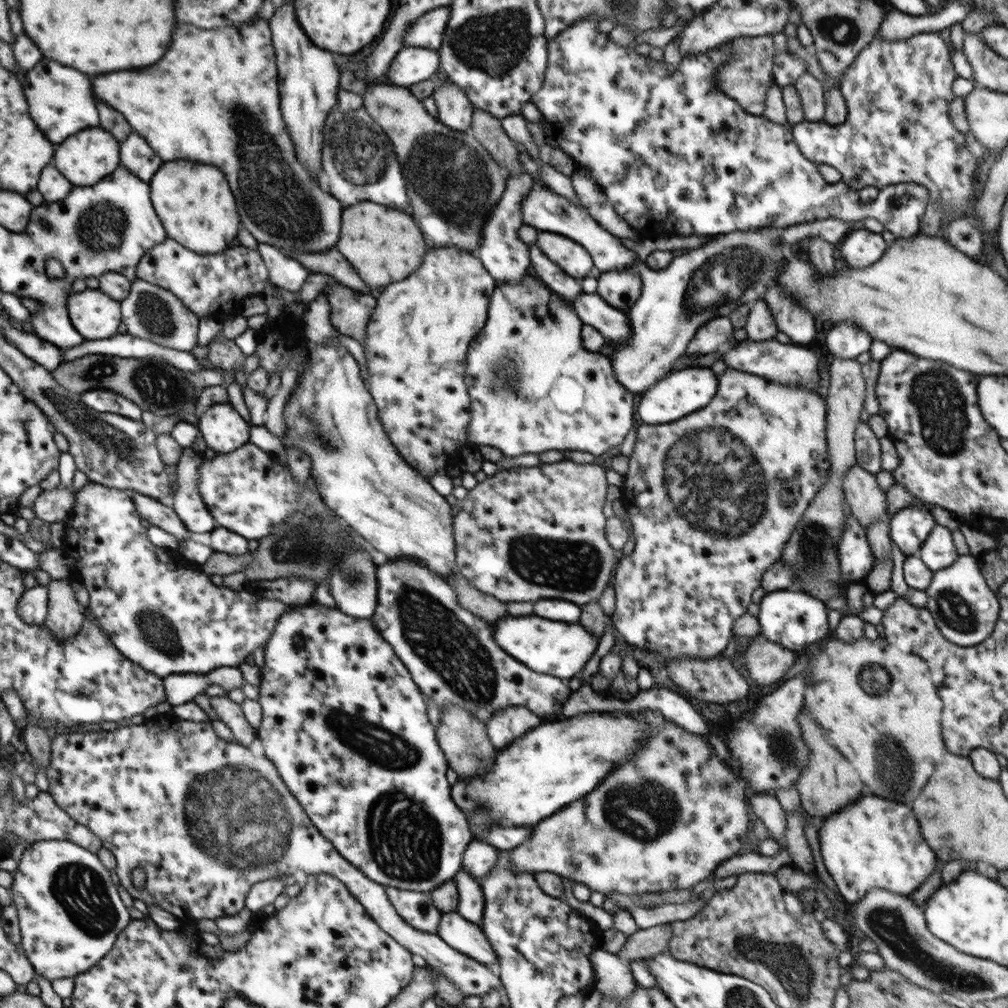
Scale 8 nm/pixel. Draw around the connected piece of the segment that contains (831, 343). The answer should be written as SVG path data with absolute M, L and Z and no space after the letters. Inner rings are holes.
M852 320L842 321L832 326L826 335L825 346L832 357L856 359L863 352L870 350L873 338L866 334Z

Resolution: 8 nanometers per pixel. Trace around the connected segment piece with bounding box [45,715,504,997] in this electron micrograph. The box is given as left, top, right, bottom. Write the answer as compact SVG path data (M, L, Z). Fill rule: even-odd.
M175 716L157 717L153 721L146 721L141 725L133 725L125 723L112 731L102 729L97 732L90 733L67 733L62 735L53 735L51 742L52 756L49 767L45 771L49 780L49 793L53 796L55 803L70 815L78 824L84 825L88 830L91 830L104 844L104 846L112 852L116 861L115 874L121 882L121 886L127 891L128 900L140 900L149 906L158 906L172 914L181 922L187 920L202 920L210 919L215 921L222 917L236 916L246 908L247 895L251 891L251 887L258 882L274 880L274 878L286 877L294 875L296 870L304 870L308 876L310 874L330 874L332 878L338 878L346 888L349 894L352 894L366 913L384 930L394 941L404 946L413 956L418 956L425 960L435 970L441 972L450 982L455 984L455 987L466 997L469 996L484 996L493 988L498 989L503 993L503 982L499 975L495 975L488 967L480 964L477 960L470 958L464 954L451 948L437 934L429 934L420 930L416 930L406 921L402 920L396 913L394 906L390 904L386 890L382 884L378 884L367 878L360 870L357 870L350 862L348 862L335 848L334 845L324 838L319 830L312 824L311 817L306 814L302 805L294 798L294 795L288 790L285 782L280 778L276 766L272 764L265 756L256 757L250 751L248 746L239 743L235 739L233 741L222 740L216 736L210 720L206 722L194 722L184 719L178 719ZM135 868L141 868L146 873L146 884L142 890L136 889L132 884L132 874L129 871Z

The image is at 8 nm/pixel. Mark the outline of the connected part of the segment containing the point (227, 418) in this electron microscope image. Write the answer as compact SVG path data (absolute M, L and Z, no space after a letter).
M210 406L199 418L197 428L207 444L216 453L232 453L245 446L250 434L250 424L230 406Z

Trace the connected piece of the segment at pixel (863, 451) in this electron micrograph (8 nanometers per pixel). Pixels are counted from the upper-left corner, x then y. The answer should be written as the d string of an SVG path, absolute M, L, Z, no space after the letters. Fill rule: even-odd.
M863 421L856 426L854 445L856 461L860 468L873 474L882 470L879 439Z

